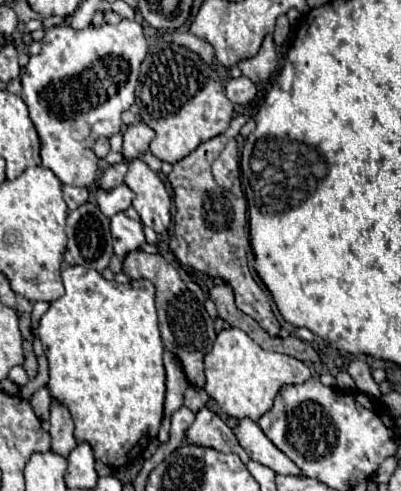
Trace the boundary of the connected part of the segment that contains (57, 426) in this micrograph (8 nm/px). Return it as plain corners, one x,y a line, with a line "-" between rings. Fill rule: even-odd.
53,401
51,419
49,421
51,421
51,429
49,429
49,433
51,433
51,451
57,453
57,455
67,457
77,445
77,441
73,437
71,415
63,405

